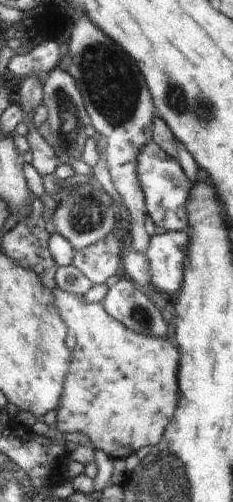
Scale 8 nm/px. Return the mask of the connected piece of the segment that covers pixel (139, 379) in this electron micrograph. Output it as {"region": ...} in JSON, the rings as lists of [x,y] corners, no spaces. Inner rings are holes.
{"region":[[[55,286],[55,288],[49,289],[49,292],[53,294],[53,302],[55,302],[55,308],[59,310],[59,316],[61,320],[65,322],[69,333],[75,336],[76,347],[72,350],[72,359],[69,365],[69,370],[65,375],[63,392],[59,399],[59,406],[57,410],[57,422],[56,427],[59,428],[61,433],[67,432],[79,432],[83,436],[87,436],[92,442],[92,447],[96,450],[103,450],[107,456],[111,459],[126,458],[132,453],[135,453],[139,448],[144,446],[156,446],[163,438],[163,434],[169,425],[169,422],[173,419],[173,414],[177,409],[177,402],[179,397],[178,388],[178,365],[179,365],[179,352],[171,342],[165,340],[165,338],[155,338],[153,336],[143,336],[137,332],[125,328],[123,324],[115,321],[113,317],[108,316],[107,312],[102,308],[101,304],[95,302],[87,302],[83,296],[77,296],[77,294],[70,294],[65,292],[61,288]]]}

